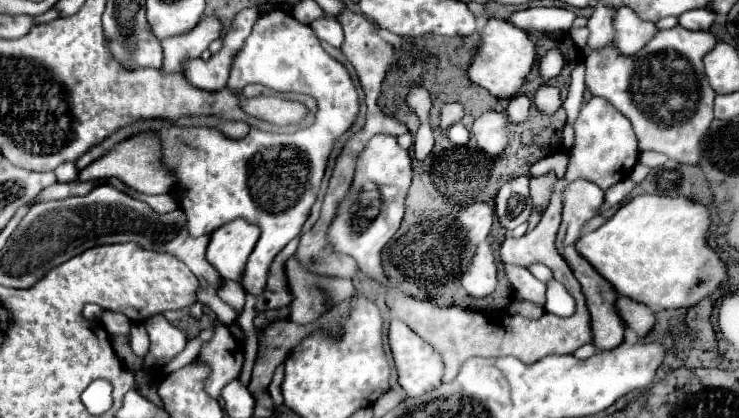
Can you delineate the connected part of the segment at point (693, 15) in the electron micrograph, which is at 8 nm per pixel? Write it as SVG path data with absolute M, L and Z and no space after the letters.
M710 8L690 10L678 18L678 24L686 30L708 30L712 22L714 22L714 12Z

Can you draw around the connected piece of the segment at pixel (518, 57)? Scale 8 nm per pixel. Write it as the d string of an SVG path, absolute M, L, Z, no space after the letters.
M490 18L486 22L486 28L480 34L478 52L474 54L474 60L470 62L470 82L476 86L486 88L492 96L498 98L512 98L518 94L524 78L528 76L532 64L534 64L534 44L528 40L526 32L510 24L508 20Z

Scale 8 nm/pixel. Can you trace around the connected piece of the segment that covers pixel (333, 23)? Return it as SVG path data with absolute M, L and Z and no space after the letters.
M324 16L322 20L314 20L314 24L310 24L310 28L314 30L314 34L332 44L332 46L340 46L344 42L344 32L342 32L342 26L338 24L338 20L330 20L330 16Z

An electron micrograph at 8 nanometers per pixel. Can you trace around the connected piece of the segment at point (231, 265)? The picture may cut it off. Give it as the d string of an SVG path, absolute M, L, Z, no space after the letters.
M232 220L210 234L206 260L210 260L210 264L222 272L222 278L240 282L246 258L252 252L258 236L258 226L246 220Z

